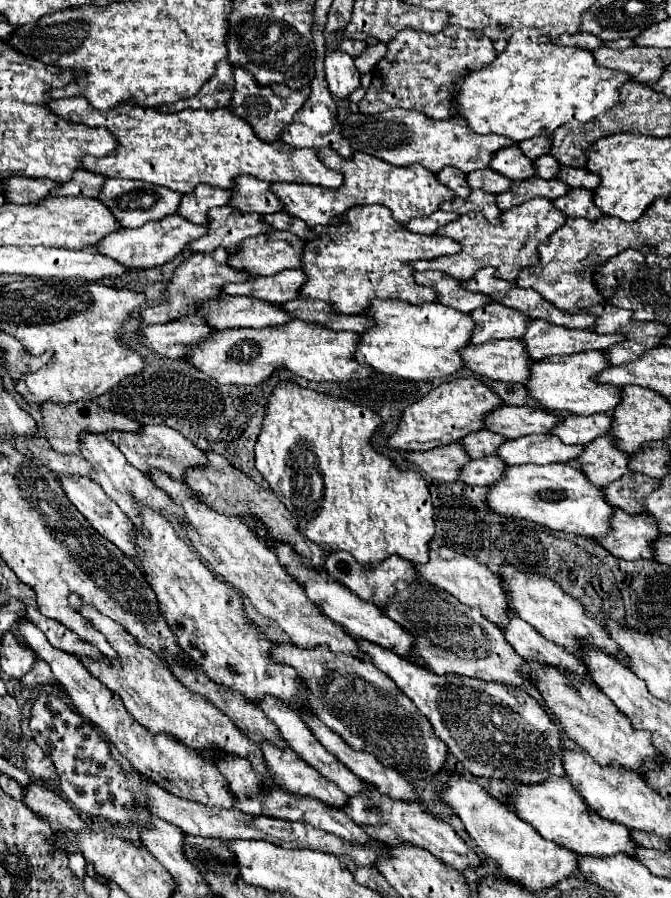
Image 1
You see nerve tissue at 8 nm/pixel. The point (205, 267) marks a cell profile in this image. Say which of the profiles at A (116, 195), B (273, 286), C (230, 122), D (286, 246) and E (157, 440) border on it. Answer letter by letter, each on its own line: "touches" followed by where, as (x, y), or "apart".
A: apart
B: touches (234, 282)
C: apart
D: touches (237, 268)
E: apart

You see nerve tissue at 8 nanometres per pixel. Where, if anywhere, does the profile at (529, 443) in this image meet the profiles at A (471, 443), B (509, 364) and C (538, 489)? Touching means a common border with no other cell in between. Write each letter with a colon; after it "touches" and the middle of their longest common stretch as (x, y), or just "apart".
A: touches (499, 445)
B: apart
C: touches (540, 464)

